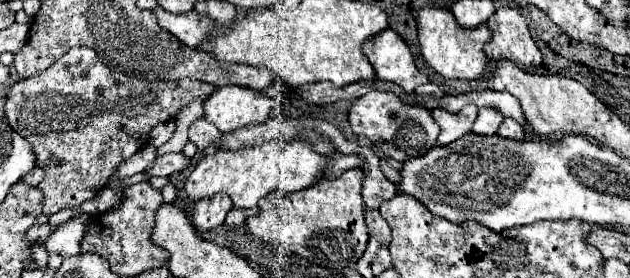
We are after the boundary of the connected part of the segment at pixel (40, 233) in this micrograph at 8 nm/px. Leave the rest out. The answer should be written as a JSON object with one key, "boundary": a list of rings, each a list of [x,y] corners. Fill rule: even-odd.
{"boundary":[[[44,223],[44,225],[36,225],[34,229],[28,231],[28,237],[34,241],[34,243],[44,243],[50,233],[56,229],[56,225],[50,225],[50,223]]]}

